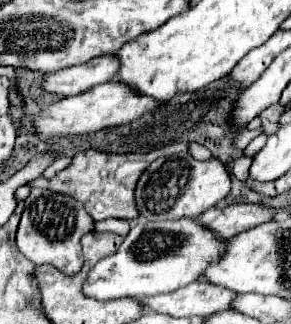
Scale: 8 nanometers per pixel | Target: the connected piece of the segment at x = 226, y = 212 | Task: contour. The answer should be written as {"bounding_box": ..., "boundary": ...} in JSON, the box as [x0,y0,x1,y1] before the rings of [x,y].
{"bounding_box":[196,204,274,238],"boundary":[[[244,204],[204,210],[204,214],[196,216],[196,222],[208,230],[214,230],[214,234],[220,238],[232,238],[252,226],[268,222],[270,218],[274,218],[274,212],[270,208]]]}

